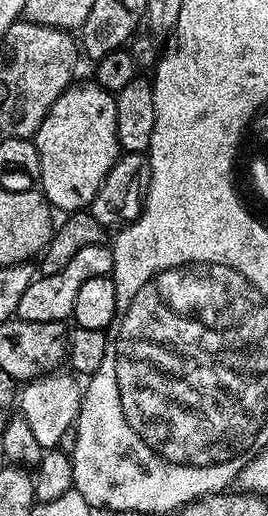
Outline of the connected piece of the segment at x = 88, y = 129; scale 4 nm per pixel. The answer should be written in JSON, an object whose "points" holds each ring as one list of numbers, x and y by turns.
{"points":[[88,82,88,84,72,83,70,88,64,90,53,102,49,114,41,122,33,137,35,149,39,155,38,187,47,198,52,209,63,211,63,214,82,212,90,209,93,198,105,182,109,170,121,155,119,139,117,138,117,106,112,93,106,92,100,84]]}

